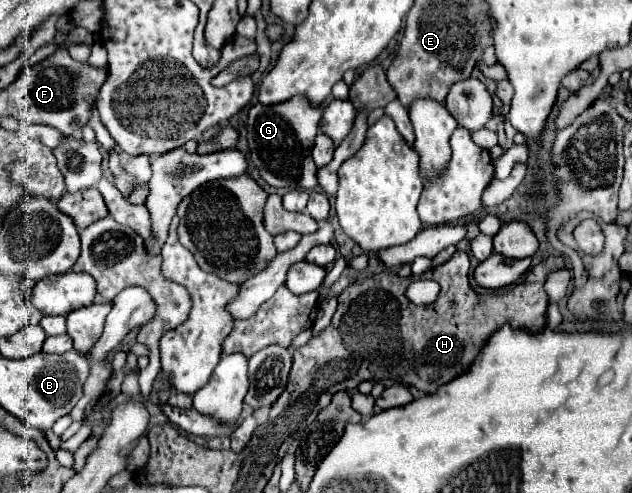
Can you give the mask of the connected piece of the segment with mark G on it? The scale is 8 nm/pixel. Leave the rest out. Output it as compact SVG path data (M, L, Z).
M294 96L280 104L256 104L248 116L248 144L252 164L260 170L262 178L274 188L318 188L316 164L310 156L314 136L318 134L318 122L322 110L316 110L306 96Z

